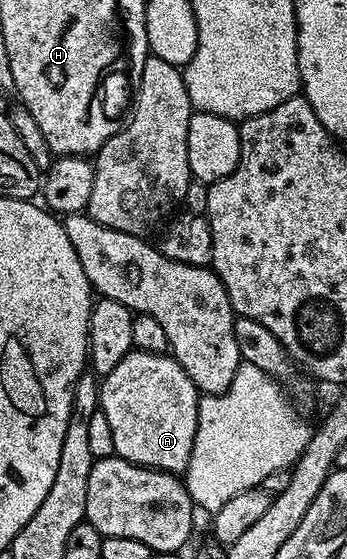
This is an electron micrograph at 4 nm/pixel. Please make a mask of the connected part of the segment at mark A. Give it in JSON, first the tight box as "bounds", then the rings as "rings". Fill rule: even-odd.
{"bounds":[98,348,202,475],"rings":[[[133,348],[119,362],[118,368],[114,368],[114,372],[103,375],[102,381],[100,382],[100,405],[98,410],[105,414],[106,421],[110,424],[110,436],[114,438],[115,457],[124,458],[127,462],[133,462],[139,466],[148,466],[151,470],[165,470],[168,474],[183,475],[190,464],[190,452],[194,448],[194,436],[198,428],[198,408],[200,407],[201,397],[202,395],[197,390],[194,380],[190,380],[190,376],[186,376],[182,364],[178,364],[178,360],[173,358],[171,353],[155,354],[154,352],[146,352],[145,350]]]}

